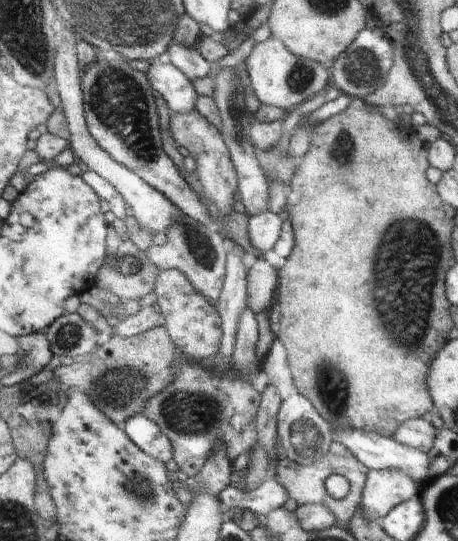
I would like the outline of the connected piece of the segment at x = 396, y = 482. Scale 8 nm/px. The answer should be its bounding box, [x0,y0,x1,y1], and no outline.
[359,469,417,521]

